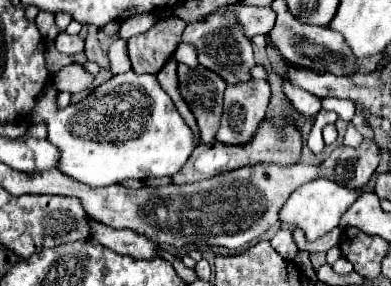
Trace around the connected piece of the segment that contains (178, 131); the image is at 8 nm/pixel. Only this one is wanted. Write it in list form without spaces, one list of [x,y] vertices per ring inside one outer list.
[[[151,73],[115,75],[79,105],[69,107],[73,109],[57,109],[55,87],[49,85],[31,117],[35,123],[47,123],[47,139],[61,153],[61,171],[91,187],[107,187],[127,179],[173,177],[193,151],[191,129]]]

